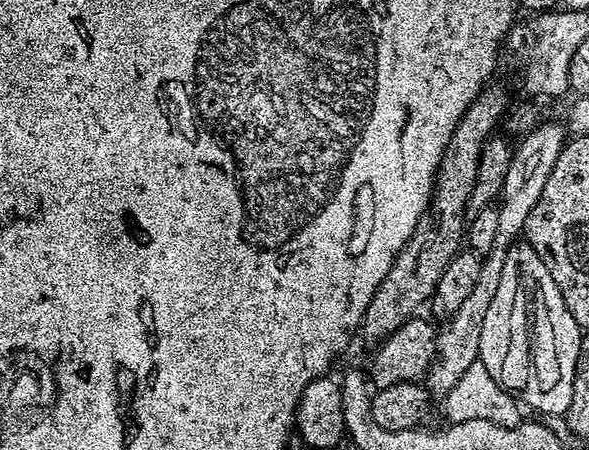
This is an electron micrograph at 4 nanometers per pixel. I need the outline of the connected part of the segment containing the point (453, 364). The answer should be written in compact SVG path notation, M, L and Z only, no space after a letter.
M496 244L486 252L485 258L480 262L480 276L477 283L470 291L461 306L450 318L442 324L435 344L435 360L431 363L431 369L425 376L426 386L432 396L443 397L457 385L457 381L479 358L479 346L481 345L481 325L485 325L485 313L489 313L489 305L493 297L497 297L497 285L501 281L503 272L509 262L509 249Z

